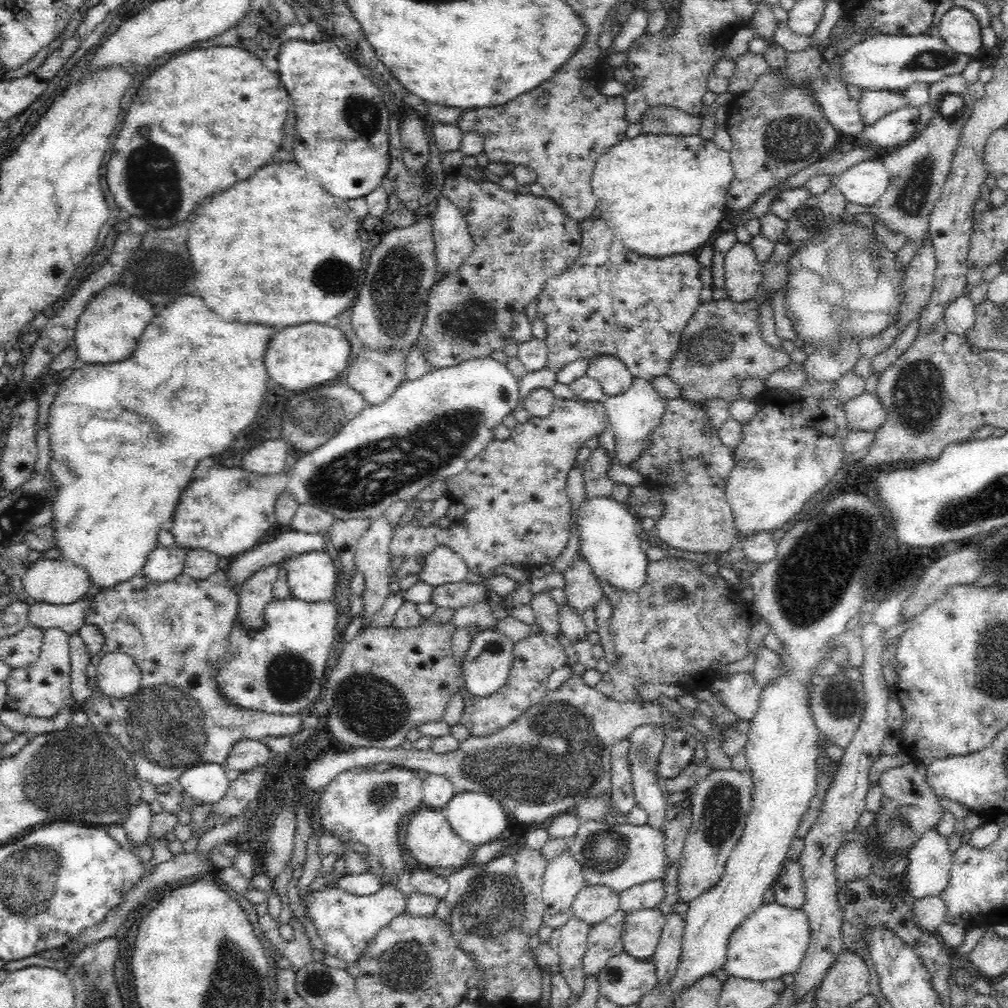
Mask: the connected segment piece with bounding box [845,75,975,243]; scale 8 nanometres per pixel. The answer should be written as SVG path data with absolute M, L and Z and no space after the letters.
M963 75L945 76L929 86L932 120L910 142L892 149L881 159L889 172L889 185L885 193L871 206L846 205L847 217L869 214L874 222L882 221L891 232L899 234L906 242L920 243L929 236L929 218L942 192L942 184L950 172L952 154L958 144L962 127L972 114L975 100L970 96Z

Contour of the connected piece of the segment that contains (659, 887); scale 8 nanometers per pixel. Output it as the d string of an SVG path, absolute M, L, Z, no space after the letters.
M663 879L652 880L619 892L620 909L628 915L640 910L658 909L666 897L665 884Z

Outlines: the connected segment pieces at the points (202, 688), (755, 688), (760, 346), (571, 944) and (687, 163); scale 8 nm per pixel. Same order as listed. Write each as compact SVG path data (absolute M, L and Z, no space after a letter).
M219 570L206 580L195 580L182 574L166 583L156 583L140 574L112 588L99 590L84 610L82 626L94 625L100 629L104 636L104 654L124 653L130 656L138 665L141 678L138 690L121 699L112 698L104 694L97 684L98 664L88 662L85 673L90 696L76 704L76 710L85 712L88 727L95 732L115 736L134 761L139 779L162 786L174 778L179 779L185 770L193 766L208 763L223 765L232 745L239 740L262 741L266 736L292 735L300 730L302 718L297 713L270 715L263 711L241 710L220 694L214 673L229 648L229 633L240 611L237 592L238 586L230 581L228 570Z
M751 672L734 673L729 680L718 679L709 684L721 702L739 718L752 720L757 713L763 688L752 679Z
M712 298L708 302L700 303L681 333L680 348L677 349L669 365L668 376L680 388L677 397L696 403L706 403L710 399L734 402L742 398L738 391L738 384L742 380L756 376L764 381L767 376L792 362L790 354L786 353L782 347L773 347L762 338L758 306L755 298L743 303L734 302L728 298L718 300Z
M573 917L562 926L559 937L558 951L560 965L564 979L571 989L574 1003L580 1000L584 991L585 975L582 969L582 960L587 952L589 932L592 926Z
M638 131L634 136L628 136L626 139L618 142L618 144L611 146L603 155L598 157L591 176L591 187L596 197L598 207L601 209L602 217L608 227L612 228L616 238L619 238L626 248L637 252L640 256L659 259L660 256L688 253L690 250L696 250L698 246L704 247L707 244L706 242L712 238L714 230L726 221L726 216L724 216L726 204L724 204L724 200L726 199L728 186L730 186L732 178L734 178L734 169L732 169L729 152L725 152L716 147L714 141L705 140L700 135L653 135Z

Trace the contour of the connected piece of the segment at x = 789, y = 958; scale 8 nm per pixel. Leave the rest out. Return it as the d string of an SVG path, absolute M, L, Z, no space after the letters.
M776 901L766 903L752 912L736 929L728 940L727 956L722 970L728 977L740 978L763 982L771 979L778 979L785 974L794 975L803 959L807 955L811 929L807 914L802 909L786 908Z

